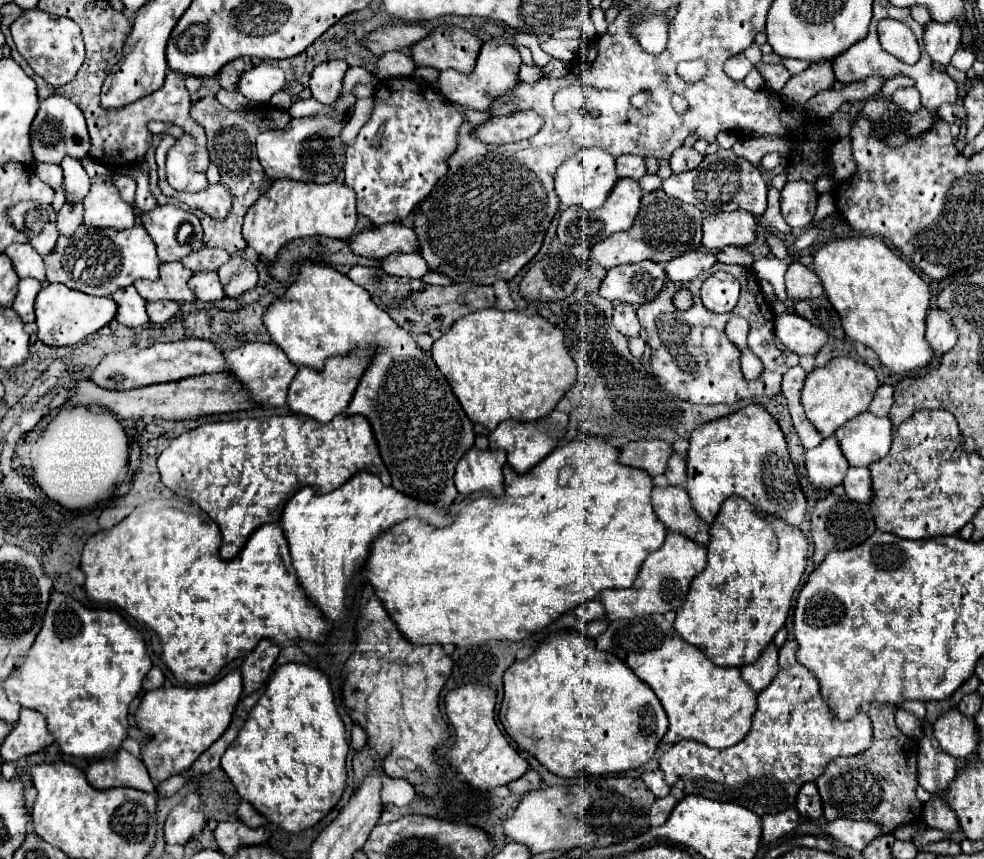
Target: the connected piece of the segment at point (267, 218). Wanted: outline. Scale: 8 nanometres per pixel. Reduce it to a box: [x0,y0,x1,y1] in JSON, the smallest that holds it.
[244,179,357,261]

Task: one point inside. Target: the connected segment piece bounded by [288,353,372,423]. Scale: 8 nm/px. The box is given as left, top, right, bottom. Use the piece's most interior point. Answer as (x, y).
(323, 395)

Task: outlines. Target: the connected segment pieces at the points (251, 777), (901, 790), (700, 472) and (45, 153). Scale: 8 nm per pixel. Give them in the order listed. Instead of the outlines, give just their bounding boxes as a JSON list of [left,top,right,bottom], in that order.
[[220,663,346,833],[816,705,922,833],[686,405,806,527],[32,95,90,163]]

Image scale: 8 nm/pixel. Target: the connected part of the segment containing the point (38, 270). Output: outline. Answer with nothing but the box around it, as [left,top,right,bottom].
[4,243,44,281]

